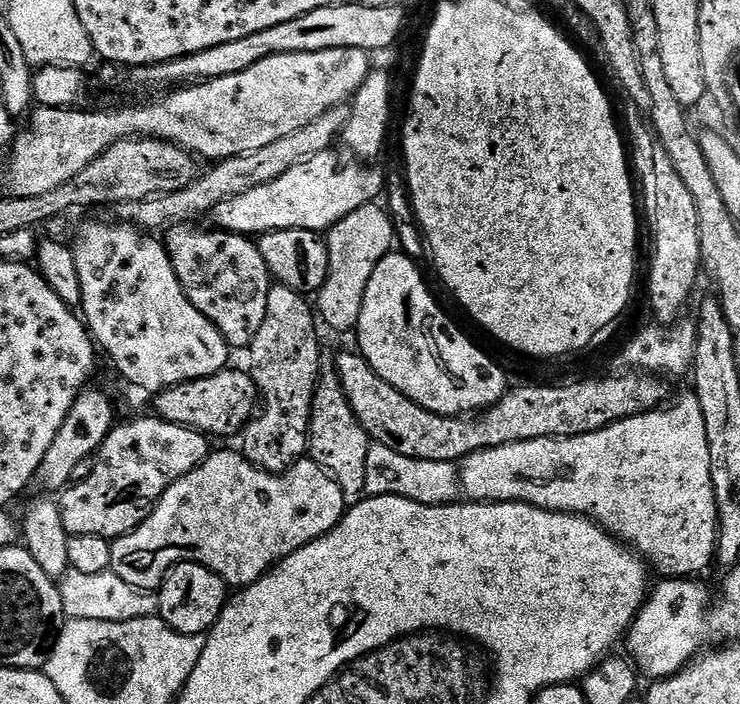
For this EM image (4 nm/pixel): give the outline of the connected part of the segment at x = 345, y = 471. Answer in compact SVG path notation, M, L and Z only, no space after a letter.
M335 371L323 373L318 387L312 394L312 421L308 424L307 455L322 470L329 472L338 482L345 505L360 503L366 496L366 454L370 441L362 422L350 410L350 402L340 385Z

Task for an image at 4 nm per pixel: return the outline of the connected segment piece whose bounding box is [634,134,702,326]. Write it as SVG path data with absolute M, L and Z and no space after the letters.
M647 135L636 140L634 168L639 183L640 180L644 183L643 203L645 200L652 204L652 269L648 272L648 296L652 299L653 314L660 319L657 321L667 326L683 313L680 311L687 306L696 288L696 279L702 276L698 206L694 206L694 197L690 195L690 190L686 190L682 178L678 178L678 170L674 170L670 154L666 154L655 135Z

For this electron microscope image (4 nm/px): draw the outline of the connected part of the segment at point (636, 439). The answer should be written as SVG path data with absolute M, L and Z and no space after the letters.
M688 394L688 396L680 396L676 400L676 404L669 403L667 406L661 406L650 412L640 412L637 416L631 416L625 420L619 420L613 424L607 424L602 430L594 430L586 434L578 434L577 436L547 436L546 438L534 438L533 440L523 440L522 442L514 442L506 446L498 446L497 448L488 448L484 452L475 452L469 456L464 457L459 461L458 467L460 469L460 486L463 495L472 502L495 502L497 504L533 504L535 508L544 508L548 512L574 512L578 516L586 516L588 519L599 524L601 528L605 528L611 536L615 536L621 544L632 549L633 552L639 554L653 569L664 572L660 574L667 574L672 578L692 578L697 574L696 572L704 572L711 564L714 564L714 557L716 555L716 538L718 535L718 525L720 523L720 515L716 509L716 495L714 494L714 482L710 474L710 442L706 442L706 418L702 418L702 406L698 402L695 394Z

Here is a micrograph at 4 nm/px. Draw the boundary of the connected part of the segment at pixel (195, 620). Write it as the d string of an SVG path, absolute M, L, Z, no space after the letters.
M194 562L176 564L164 576L158 589L158 615L178 634L204 636L212 631L230 599L229 585L206 566Z

